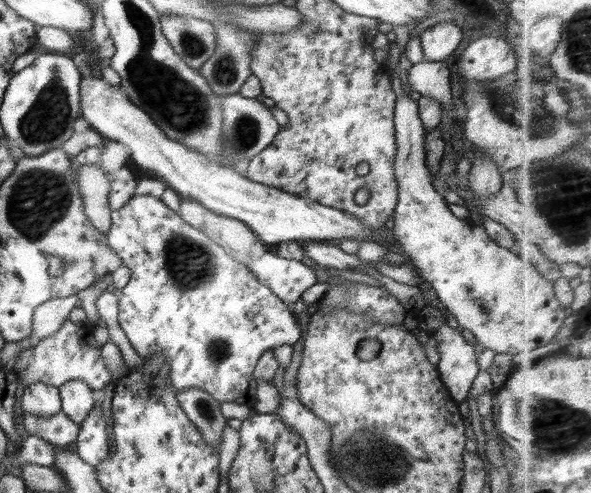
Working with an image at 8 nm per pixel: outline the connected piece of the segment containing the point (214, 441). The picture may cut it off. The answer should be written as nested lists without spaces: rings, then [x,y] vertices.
[[[197,387],[179,390],[177,400],[204,441],[219,451],[222,430],[228,423],[228,419],[220,411],[220,403],[207,391]]]

